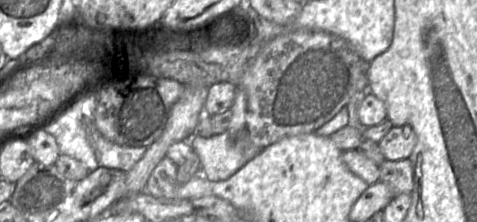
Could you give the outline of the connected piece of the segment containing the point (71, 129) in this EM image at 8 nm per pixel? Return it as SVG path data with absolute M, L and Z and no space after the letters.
M96 80L80 85L59 108L45 117L38 127L47 128L52 133L60 154L81 161L89 172L100 167L128 172L144 156L147 148L118 145L98 131L95 123L95 94L92 94L95 86Z

